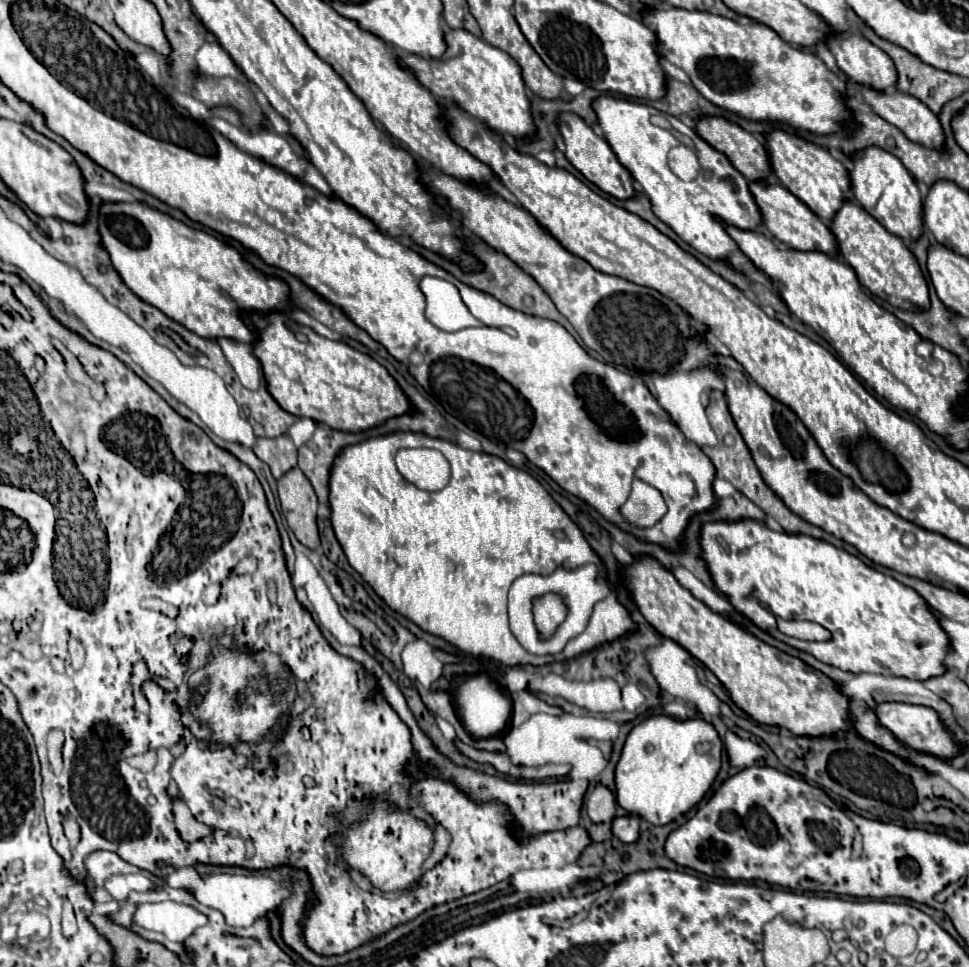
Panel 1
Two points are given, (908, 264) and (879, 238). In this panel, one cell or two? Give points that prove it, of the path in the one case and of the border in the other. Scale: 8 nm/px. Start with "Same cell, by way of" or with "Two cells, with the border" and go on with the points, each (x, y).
Same cell, by way of (885, 240)

